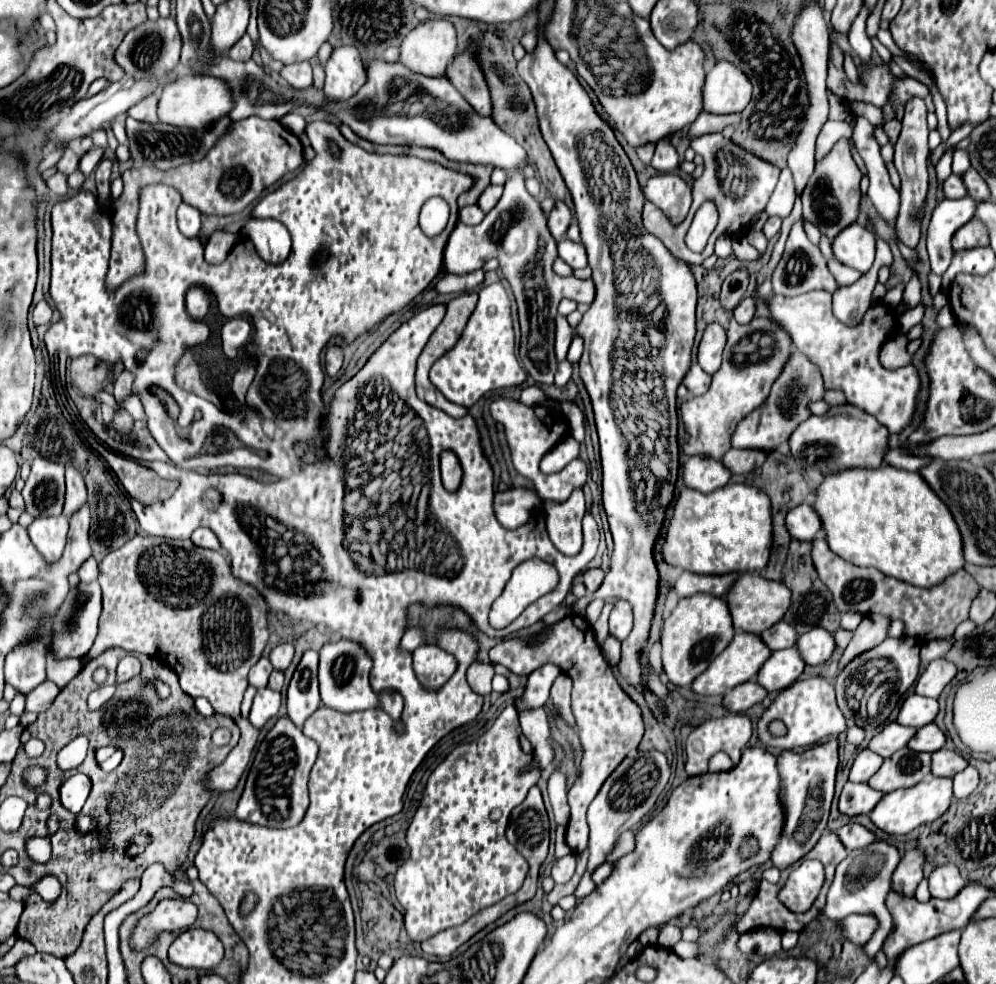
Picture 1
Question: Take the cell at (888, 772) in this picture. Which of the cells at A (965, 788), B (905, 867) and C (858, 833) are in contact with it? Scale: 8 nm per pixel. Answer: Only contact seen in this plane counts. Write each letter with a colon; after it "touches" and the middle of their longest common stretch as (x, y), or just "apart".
A: apart
B: apart
C: apart

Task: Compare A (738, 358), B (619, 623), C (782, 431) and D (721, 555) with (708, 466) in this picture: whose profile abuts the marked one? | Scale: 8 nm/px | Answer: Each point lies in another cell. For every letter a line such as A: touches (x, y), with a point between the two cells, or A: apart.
A: touches (706, 455)
B: apart
C: apart
D: touches (706, 492)

